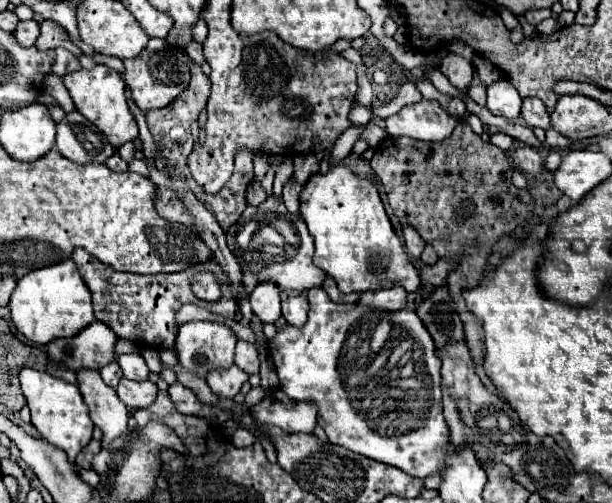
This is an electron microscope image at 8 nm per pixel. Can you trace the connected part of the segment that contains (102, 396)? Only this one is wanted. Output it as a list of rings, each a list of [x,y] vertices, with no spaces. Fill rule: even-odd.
[[[96,369],[78,371],[78,389],[84,397],[84,403],[90,409],[90,419],[96,427],[102,429],[102,447],[110,449],[112,441],[126,437],[128,429],[128,407],[120,401],[114,387],[106,385]]]

